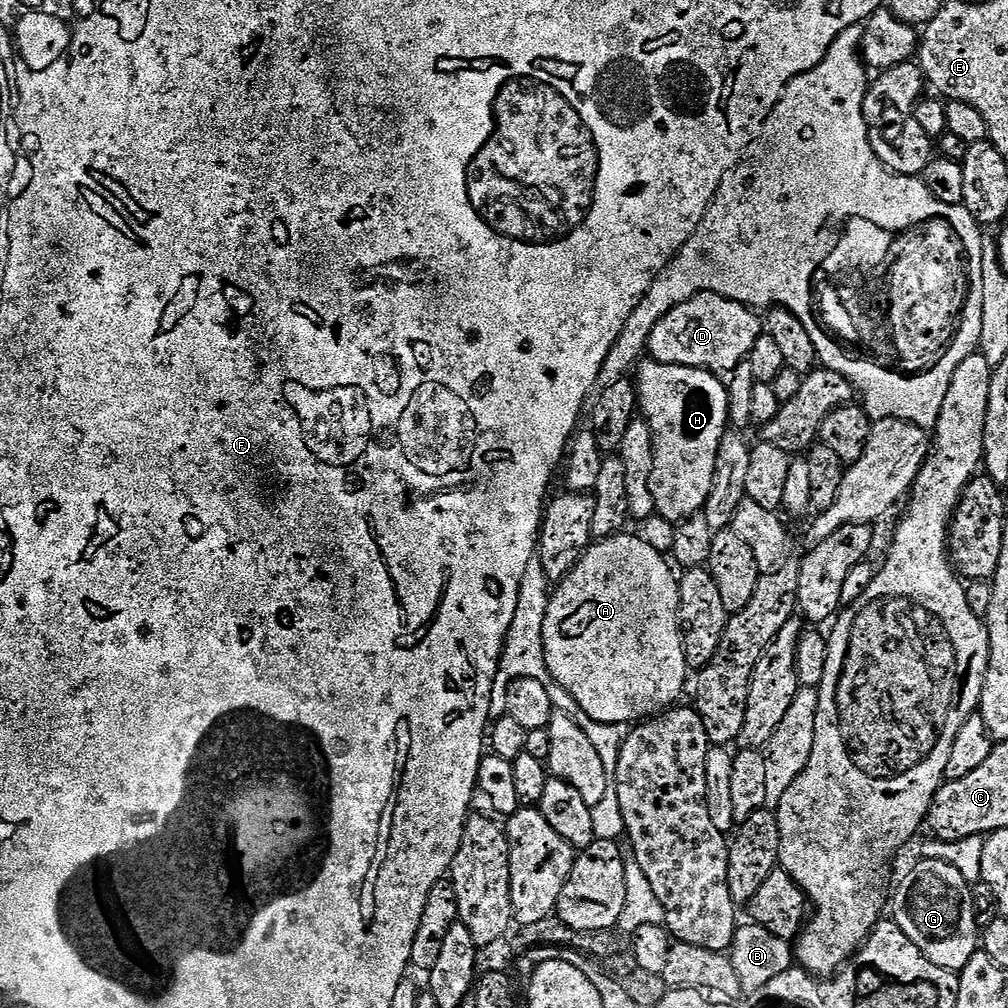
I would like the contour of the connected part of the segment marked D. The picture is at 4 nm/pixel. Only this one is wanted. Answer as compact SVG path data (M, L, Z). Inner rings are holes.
M699 292L686 302L672 307L650 330L646 345L647 355L663 364L701 368L717 374L731 374L733 370L741 367L747 361L750 350L754 350L754 342L758 342L758 338L762 334L762 320L761 317L759 320L756 316L759 315L746 304L739 304L713 292Z

